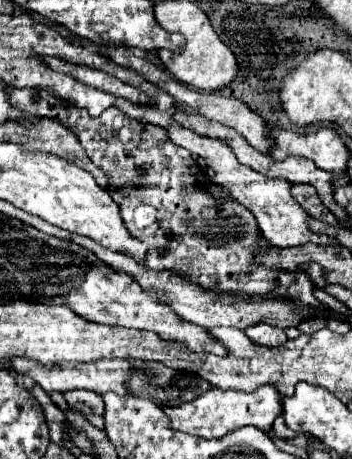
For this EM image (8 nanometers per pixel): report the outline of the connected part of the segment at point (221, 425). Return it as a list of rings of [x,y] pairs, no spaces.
[[[263,385],[253,393],[223,391],[219,387],[213,387],[211,393],[203,393],[203,397],[197,397],[187,405],[163,407],[163,413],[169,417],[171,429],[179,429],[183,433],[191,433],[195,437],[205,437],[205,439],[219,439],[245,425],[253,425],[267,433],[275,417],[281,413],[281,397],[273,385]]]

